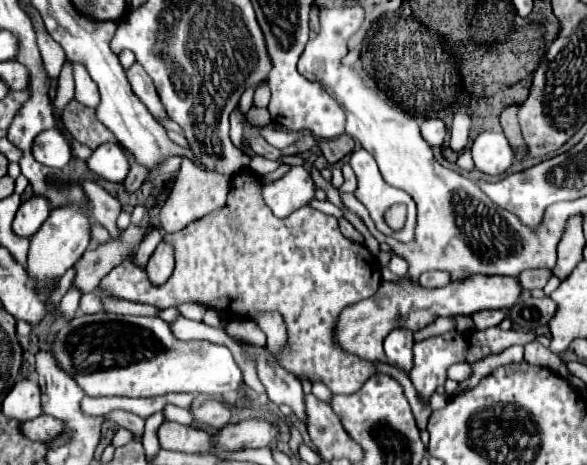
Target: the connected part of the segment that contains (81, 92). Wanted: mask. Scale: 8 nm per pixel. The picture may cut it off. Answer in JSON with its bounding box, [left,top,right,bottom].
[72,62,100,108]

